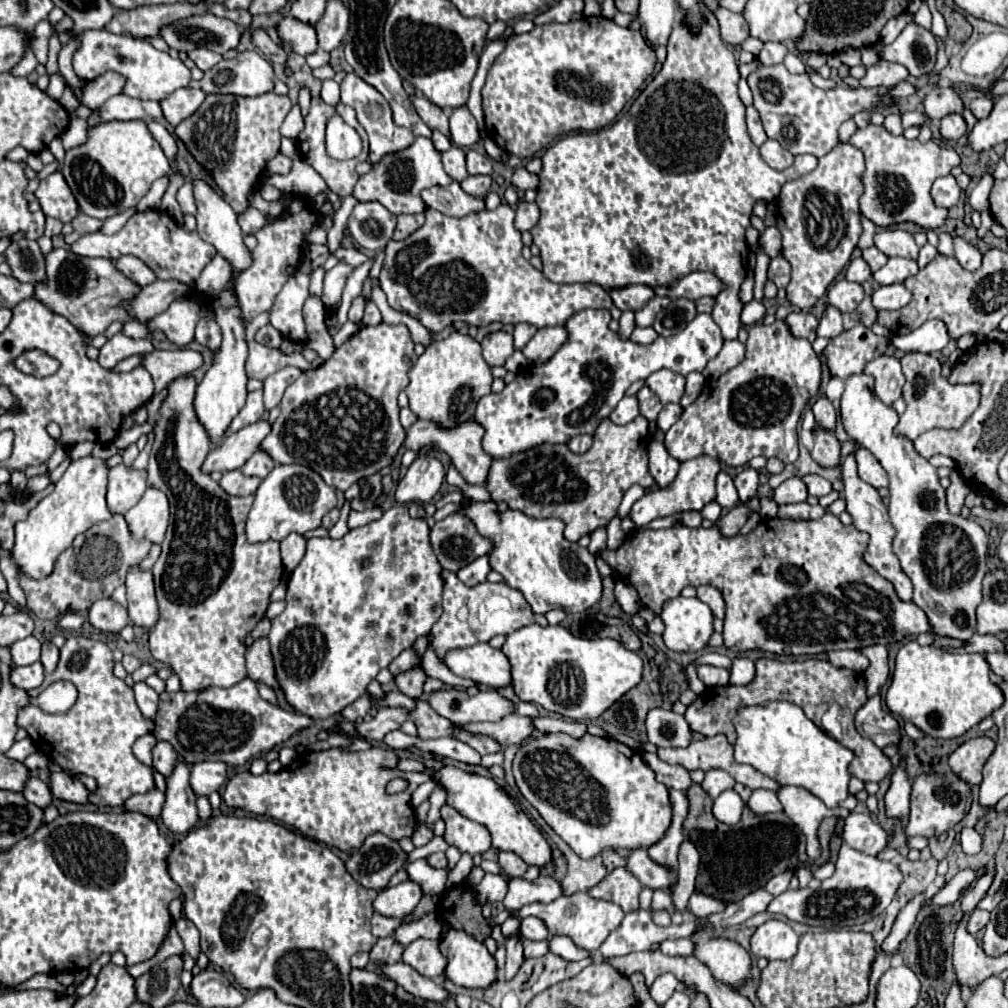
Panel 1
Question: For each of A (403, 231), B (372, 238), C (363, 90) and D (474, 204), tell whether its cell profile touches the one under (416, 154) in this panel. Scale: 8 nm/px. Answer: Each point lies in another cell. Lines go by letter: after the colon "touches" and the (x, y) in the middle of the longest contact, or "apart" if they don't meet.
A: touches (410, 213)
B: touches (379, 203)
C: touches (395, 152)
D: touches (431, 187)

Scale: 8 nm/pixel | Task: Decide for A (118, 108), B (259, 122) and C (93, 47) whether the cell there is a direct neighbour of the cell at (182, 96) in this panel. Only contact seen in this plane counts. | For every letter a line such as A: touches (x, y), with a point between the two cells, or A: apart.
A: touches (161, 109)
B: touches (193, 112)
C: touches (173, 91)

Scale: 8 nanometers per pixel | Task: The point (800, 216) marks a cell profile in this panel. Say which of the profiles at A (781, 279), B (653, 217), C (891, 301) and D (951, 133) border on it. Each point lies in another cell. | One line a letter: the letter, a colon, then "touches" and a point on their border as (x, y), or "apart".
A: touches (790, 269)
B: touches (795, 179)
C: apart
D: apart

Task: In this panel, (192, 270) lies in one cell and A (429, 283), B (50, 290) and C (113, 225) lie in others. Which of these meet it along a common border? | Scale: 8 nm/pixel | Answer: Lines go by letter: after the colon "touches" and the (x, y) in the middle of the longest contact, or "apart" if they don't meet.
A: apart
B: touches (89, 256)
C: touches (116, 231)

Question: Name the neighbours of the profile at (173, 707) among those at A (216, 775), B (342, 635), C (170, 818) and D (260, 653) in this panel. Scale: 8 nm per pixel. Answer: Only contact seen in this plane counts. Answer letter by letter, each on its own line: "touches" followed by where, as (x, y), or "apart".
A: touches (210, 761)
B: touches (302, 713)
C: touches (185, 763)
D: touches (253, 680)

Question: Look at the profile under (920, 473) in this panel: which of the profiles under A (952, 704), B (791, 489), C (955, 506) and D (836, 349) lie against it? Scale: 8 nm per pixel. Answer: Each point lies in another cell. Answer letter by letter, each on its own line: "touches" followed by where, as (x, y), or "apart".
A: touches (923, 645)
B: apart
C: touches (947, 506)
D: touches (853, 374)

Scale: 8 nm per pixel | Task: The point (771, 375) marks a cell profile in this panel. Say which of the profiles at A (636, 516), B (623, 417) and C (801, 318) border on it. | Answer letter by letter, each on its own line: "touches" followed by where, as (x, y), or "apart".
A: touches (702, 455)
B: apart
C: touches (793, 334)

